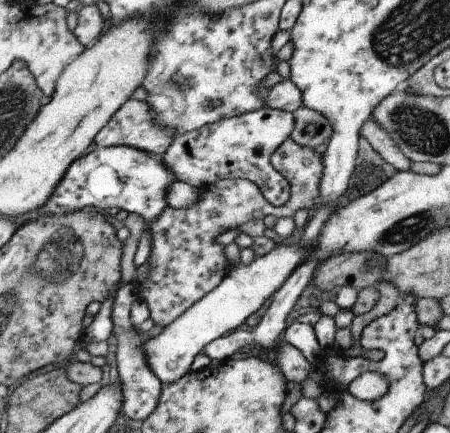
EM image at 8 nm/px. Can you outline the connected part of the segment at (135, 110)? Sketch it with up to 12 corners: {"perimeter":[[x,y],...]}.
{"perimeter":[[132,97],[94,135],[96,148],[118,144],[160,158],[173,130]]}

